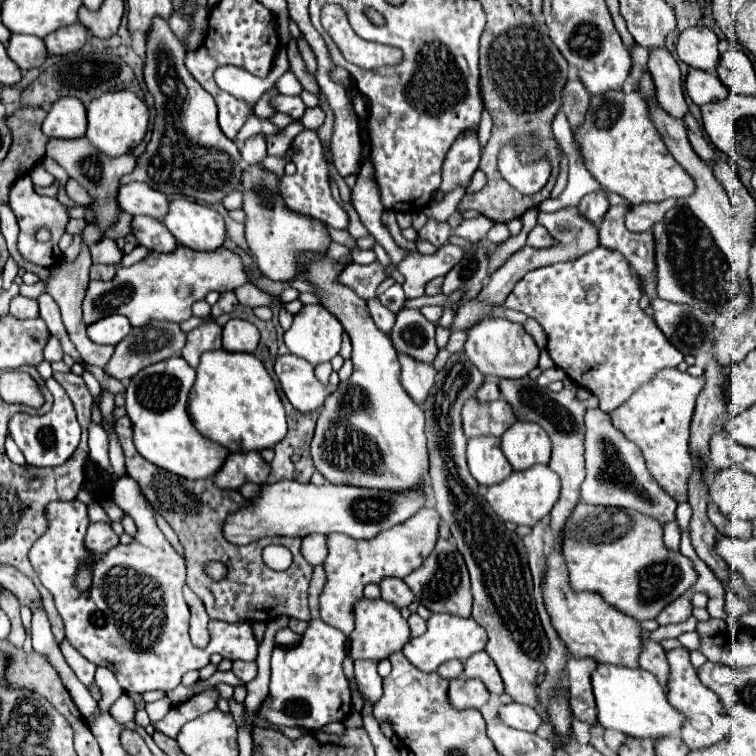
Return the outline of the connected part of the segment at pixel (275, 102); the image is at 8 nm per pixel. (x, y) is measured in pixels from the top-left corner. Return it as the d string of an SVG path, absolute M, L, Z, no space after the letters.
M278 94L278 96L272 96L270 106L276 112L284 112L284 114L292 116L292 120L298 120L304 114L304 110L306 110L306 106L304 106L300 96L280 96Z

